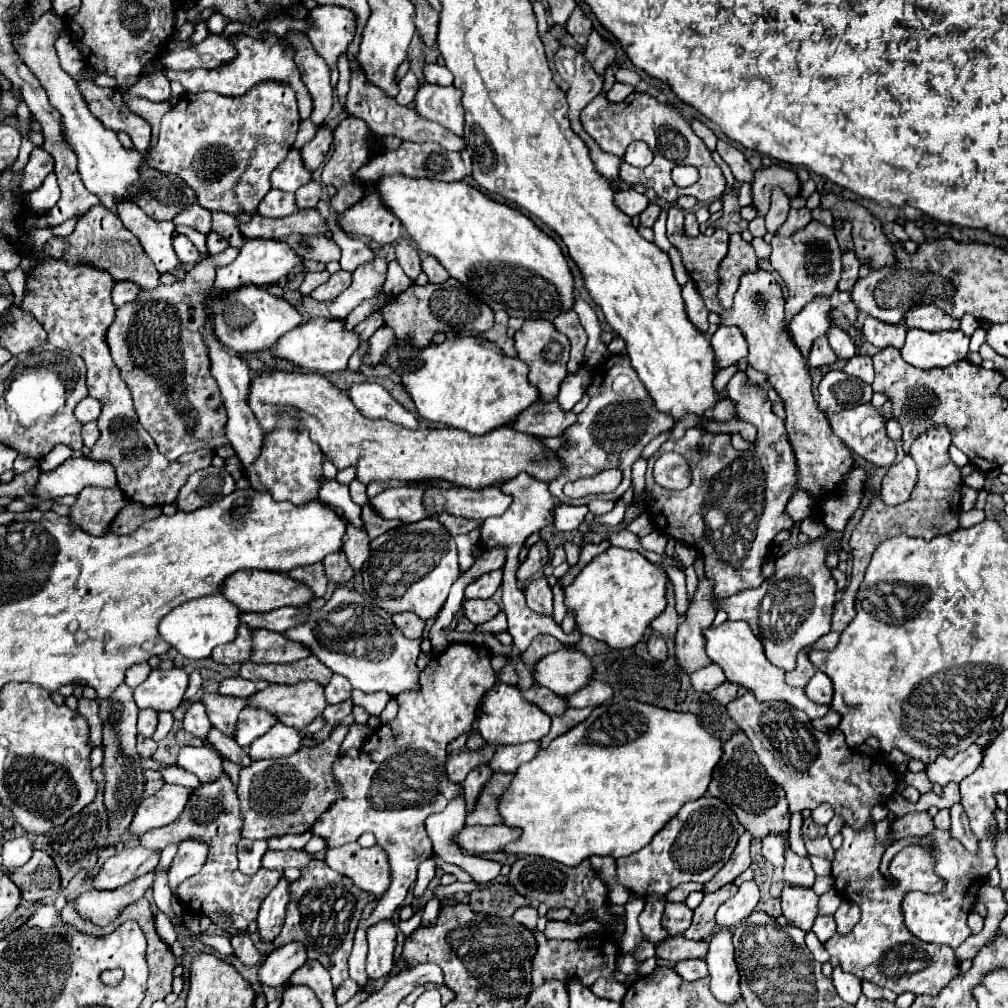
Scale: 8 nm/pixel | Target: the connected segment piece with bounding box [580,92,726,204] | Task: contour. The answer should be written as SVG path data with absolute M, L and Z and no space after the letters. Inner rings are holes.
M632 92L626 100L622 100L618 104L608 102L606 94L598 94L582 110L580 118L582 118L584 130L596 140L598 146L604 152L616 154L622 160L620 178L626 184L642 184L646 188L652 188L662 200L666 200L670 204L674 204L680 194L694 196L698 202L714 202L716 198L720 198L726 192L726 180L722 176L722 170L712 160L712 154L706 148L706 144L694 134L690 124L682 118L682 114L676 108L672 108L668 104L660 104L656 98L652 98L648 94L638 94L638 92ZM634 140L642 140L650 146L650 150L654 154L654 160L650 166L634 168L624 160L626 148ZM674 166L696 166L700 172L700 180L690 188L674 186L674 182L670 178L670 172Z

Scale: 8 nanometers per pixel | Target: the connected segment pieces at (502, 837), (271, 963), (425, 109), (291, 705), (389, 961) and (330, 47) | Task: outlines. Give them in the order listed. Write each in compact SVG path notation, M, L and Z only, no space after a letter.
M502 824L498 826L464 826L452 842L466 852L472 854L484 854L484 852L498 852L502 850L508 842L520 836L520 830L506 828Z
M296 942L290 944L290 946L282 946L282 948L276 948L268 958L266 962L260 966L258 970L258 980L266 986L284 986L288 984L288 978L290 974L300 968L302 964L306 962L306 952L304 952L304 946L298 946Z
M424 84L416 98L414 108L428 120L436 120L438 124L454 130L454 134L464 134L464 108L462 108L462 92L454 86L442 88Z
M298 682L294 686L282 686L282 684L268 684L264 690L254 692L252 696L246 698L248 700L248 708L262 708L266 712L270 712L278 722L292 726L292 728L306 728L316 716L322 714L322 710L326 708L324 702L324 688L318 686L318 682Z
M382 922L368 930L368 960L366 970L370 978L386 978L394 966L396 926Z
M318 6L310 12L310 18L314 20L314 28L306 34L312 40L312 46L328 66L336 66L338 56L346 52L354 38L354 12L342 6Z

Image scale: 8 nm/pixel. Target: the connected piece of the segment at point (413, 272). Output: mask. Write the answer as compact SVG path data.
M400 240L396 244L396 260L402 266L402 270L406 272L406 276L412 278L412 280L416 280L418 274L422 272L422 268L420 268L420 256L418 256L416 248L410 242L406 242L406 240Z

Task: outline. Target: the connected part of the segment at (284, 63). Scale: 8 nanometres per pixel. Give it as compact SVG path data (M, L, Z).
M238 34L238 38L242 38L242 42L238 42L238 62L230 62L230 66L222 66L222 70L188 70L188 72L164 72L168 76L168 80L176 80L184 86L184 90L188 92L220 92L226 96L238 96L238 94L246 94L246 90L250 90L250 86L268 80L268 78L282 78L284 82L290 82L290 86L294 86L294 92L298 94L298 108L300 108L300 118L306 120L312 114L312 100L310 94L306 90L306 86L302 84L300 72L294 66L294 48L284 40L278 38L274 34L266 34L266 40L252 40L244 34Z

